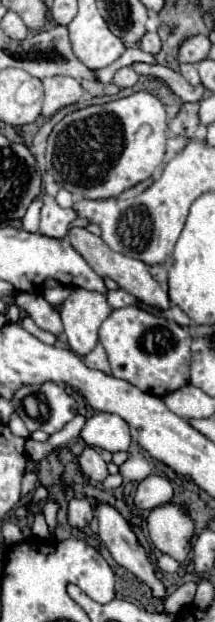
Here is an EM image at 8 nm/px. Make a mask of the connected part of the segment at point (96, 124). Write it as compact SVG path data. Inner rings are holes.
M135 92L127 98L111 100L107 104L89 106L67 114L51 132L47 140L47 172L55 178L55 182L69 190L71 194L97 200L117 196L137 182L151 178L153 170L165 158L165 142L167 142L167 112L163 102L151 92Z

